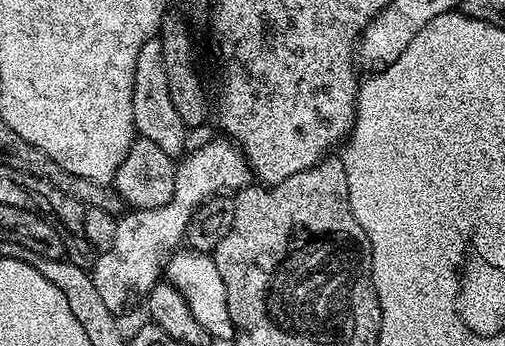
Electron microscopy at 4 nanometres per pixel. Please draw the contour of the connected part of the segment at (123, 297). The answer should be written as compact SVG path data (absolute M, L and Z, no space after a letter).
M222 138L220 141L218 140L210 139L202 148L189 151L177 163L174 194L171 195L170 202L165 206L131 209L117 219L114 246L106 252L99 253L94 266L96 289L102 297L102 302L112 311L113 315L121 315L120 312L126 311L134 300L145 297L148 290L159 281L166 257L183 243L191 218L200 205L213 196L222 193L232 194L251 185L254 173L239 147L236 147L231 141Z

